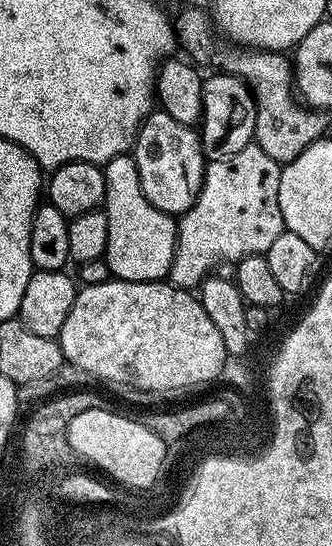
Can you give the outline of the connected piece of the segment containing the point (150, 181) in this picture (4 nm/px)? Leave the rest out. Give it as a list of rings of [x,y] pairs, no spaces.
[[[161,109],[152,110],[135,135],[133,154],[137,177],[141,177],[141,189],[149,205],[161,209],[161,213],[178,217],[197,201],[203,184],[205,160],[195,127],[181,125],[181,121],[174,120]]]

